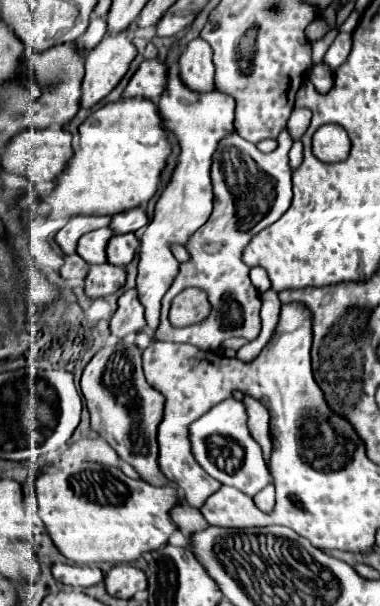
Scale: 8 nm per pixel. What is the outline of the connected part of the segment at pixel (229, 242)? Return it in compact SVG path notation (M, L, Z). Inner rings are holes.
M285 128L277 140L279 148L271 154L261 154L251 142L243 140L239 134L231 134L229 138L221 140L211 166L211 180L215 190L213 212L187 244L191 260L181 264L173 286L163 296L161 322L153 332L153 340L187 342L201 350L217 352L219 346L233 336L245 340L255 340L259 336L261 298L249 280L249 266L243 264L241 256L249 240L263 228L271 226L277 218L281 218L281 214L291 204L289 150L293 146L293 138ZM185 288L201 288L203 292L207 292L211 314L201 324L175 328L171 326L167 314L171 300Z

